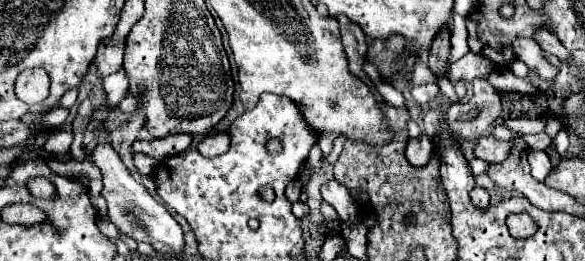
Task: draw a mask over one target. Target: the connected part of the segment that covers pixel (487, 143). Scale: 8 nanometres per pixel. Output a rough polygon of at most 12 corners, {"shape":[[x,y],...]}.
{"shape":[[481,136],[475,156],[487,162],[507,160],[513,144]]}

